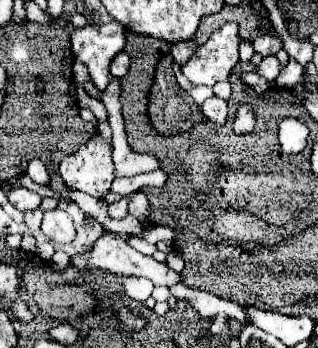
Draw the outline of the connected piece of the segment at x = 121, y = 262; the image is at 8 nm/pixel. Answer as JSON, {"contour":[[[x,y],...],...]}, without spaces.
{"contour":[[[101,234],[97,238],[97,242],[95,242],[95,248],[89,254],[73,256],[71,264],[75,268],[99,268],[99,270],[105,270],[105,272],[111,272],[111,274],[119,274],[119,276],[143,276],[143,278],[151,280],[155,286],[165,286],[165,288],[171,288],[173,284],[179,284],[183,280],[181,274],[173,272],[165,262],[157,262],[155,258],[143,256],[135,248],[131,248],[127,242],[117,240],[117,238],[109,236],[109,234]]]}

